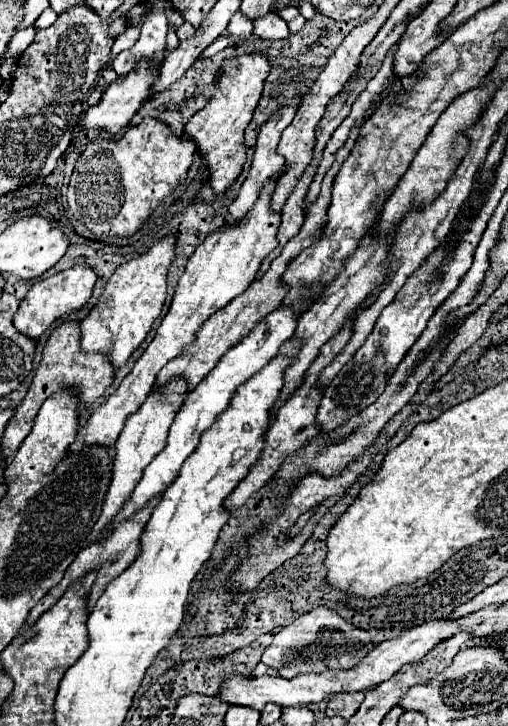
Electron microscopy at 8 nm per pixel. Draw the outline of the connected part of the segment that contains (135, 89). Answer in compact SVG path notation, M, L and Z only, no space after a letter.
M140 65L140 69L128 73L128 77L118 77L108 85L102 101L84 113L82 129L102 129L116 135L148 101L152 77L156 77L156 69L148 69L148 65Z

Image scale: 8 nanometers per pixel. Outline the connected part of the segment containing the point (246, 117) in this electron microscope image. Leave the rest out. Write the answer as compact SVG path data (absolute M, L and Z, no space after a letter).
M248 53L248 55L224 59L208 103L200 111L196 111L184 127L184 135L196 141L198 153L202 155L210 173L210 185L218 195L224 193L236 181L236 177L240 175L246 163L244 129L248 127L252 113L258 105L268 73L270 73L270 63L266 53L262 55Z

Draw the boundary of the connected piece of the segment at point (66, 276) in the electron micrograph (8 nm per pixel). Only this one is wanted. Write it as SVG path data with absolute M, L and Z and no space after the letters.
M74 265L66 271L52 275L52 277L36 281L30 287L28 295L20 301L20 307L14 315L16 329L20 329L20 333L24 333L32 339L38 339L58 317L62 317L64 313L72 313L72 311L80 309L90 299L94 283L96 283L96 273L86 265Z

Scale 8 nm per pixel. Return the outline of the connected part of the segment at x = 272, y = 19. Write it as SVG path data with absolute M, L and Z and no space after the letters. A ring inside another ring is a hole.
M274 11L254 19L252 23L254 23L254 35L258 35L260 39L284 39L290 35L286 21Z

